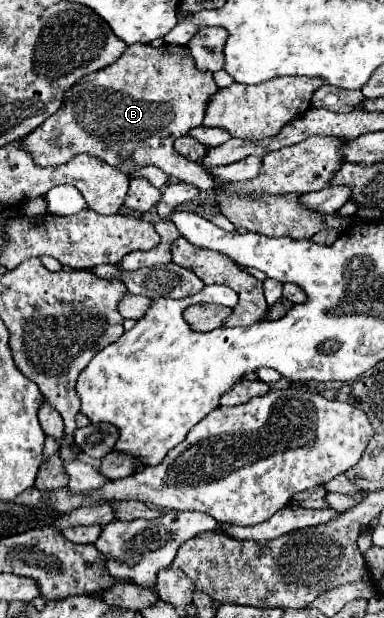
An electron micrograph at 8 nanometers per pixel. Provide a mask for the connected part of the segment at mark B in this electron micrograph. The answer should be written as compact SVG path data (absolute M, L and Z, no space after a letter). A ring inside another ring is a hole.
M134 44L128 46L114 64L100 68L92 72L92 76L84 76L80 82L76 82L64 94L64 104L58 108L58 112L46 118L44 124L40 124L22 140L22 150L26 150L38 166L60 166L78 154L96 156L126 174L132 174L144 166L158 166L168 176L200 188L200 194L212 192L214 180L208 176L208 172L200 164L180 156L172 144L176 138L202 124L208 96L212 96L216 90L218 86L212 74L196 70L186 46L162 44L160 48L152 48L150 44Z

